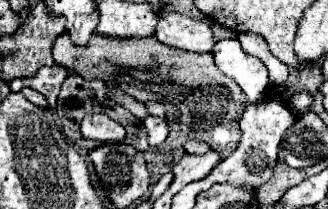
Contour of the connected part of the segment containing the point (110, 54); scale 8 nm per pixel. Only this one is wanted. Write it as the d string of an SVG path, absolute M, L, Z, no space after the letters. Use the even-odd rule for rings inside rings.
M64 32L64 34L60 34L54 40L52 54L54 54L54 62L56 64L62 64L62 66L74 70L76 74L80 74L82 78L88 78L88 80L100 78L104 82L118 84L118 80L114 80L112 74L126 72L126 74L132 76L132 82L136 82L136 84L140 84L140 82L162 82L162 80L172 80L172 82L178 82L178 84L184 84L184 86L190 86L190 88L222 84L222 86L226 86L232 92L232 98L236 102L250 104L246 100L246 96L240 92L238 84L234 84L228 76L224 76L216 68L212 54L176 52L176 48L160 44L154 36L150 36L150 38L112 38L112 36L100 36L98 32L94 32L90 36L90 44L80 48L80 46L72 44L72 38L68 36L68 32ZM156 66L162 66L162 72L160 70L158 72L150 72ZM122 68L134 68L134 70L122 70Z

